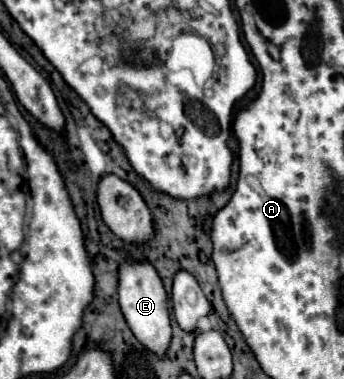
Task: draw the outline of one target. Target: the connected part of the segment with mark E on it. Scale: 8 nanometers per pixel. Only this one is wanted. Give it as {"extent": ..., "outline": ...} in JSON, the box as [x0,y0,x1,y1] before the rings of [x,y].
{"extent":[119,259,171,355],"outline":[[[131,259],[131,261],[125,261],[123,265],[119,265],[119,305],[121,305],[125,321],[131,327],[133,335],[149,351],[163,355],[171,341],[167,293],[165,293],[159,273],[155,273],[155,267],[147,259],[143,259],[143,261]]]}

